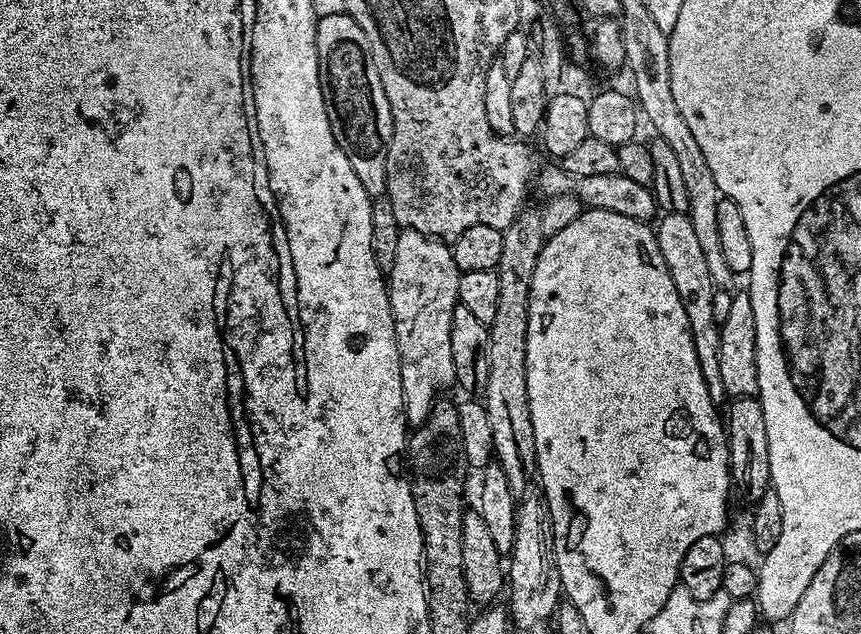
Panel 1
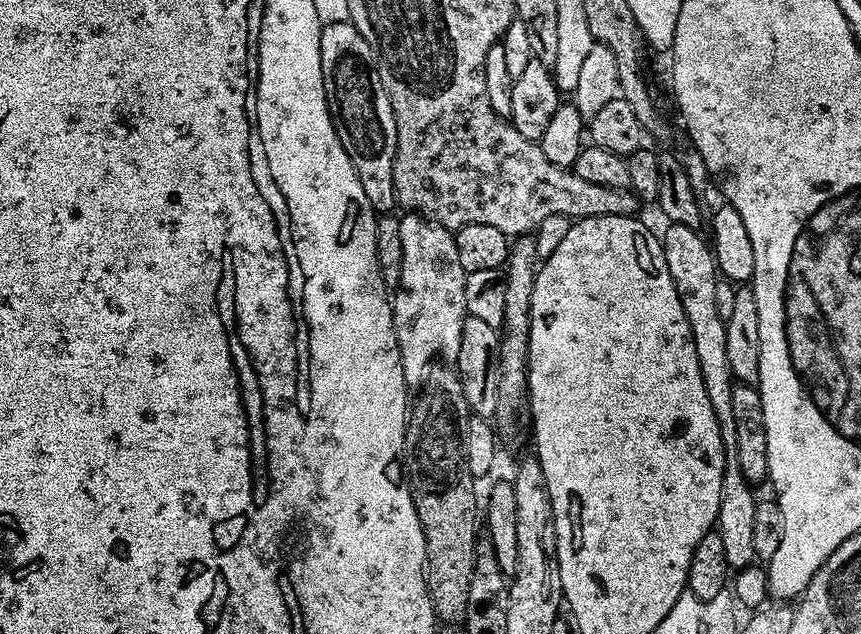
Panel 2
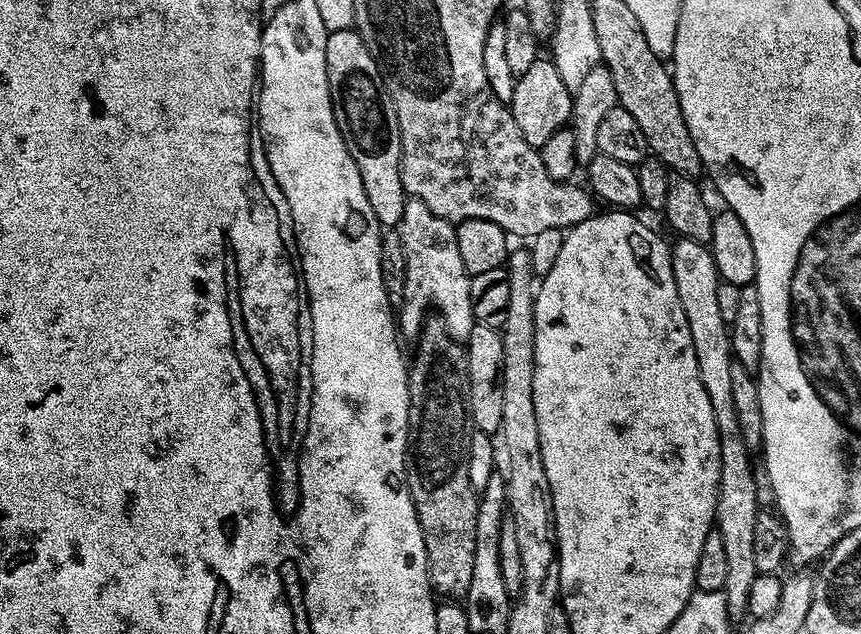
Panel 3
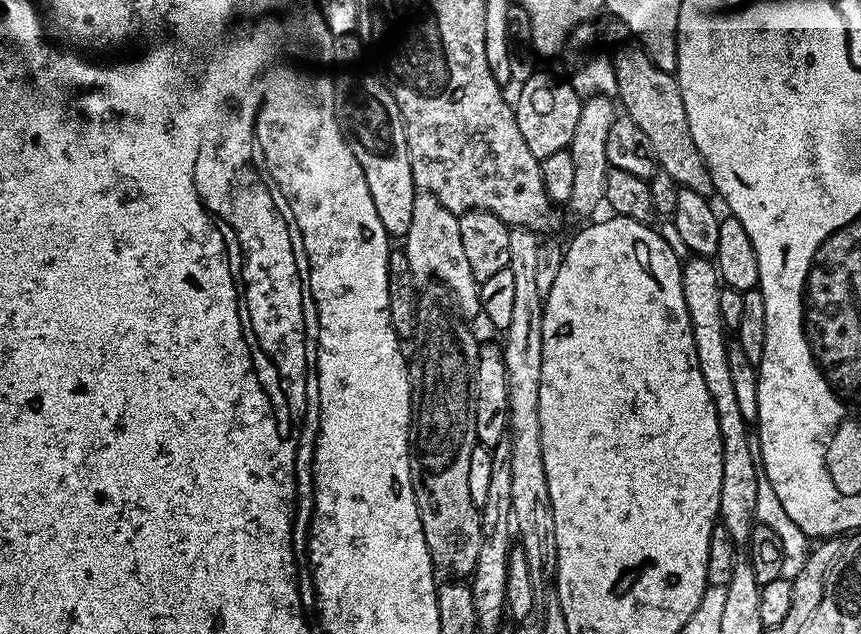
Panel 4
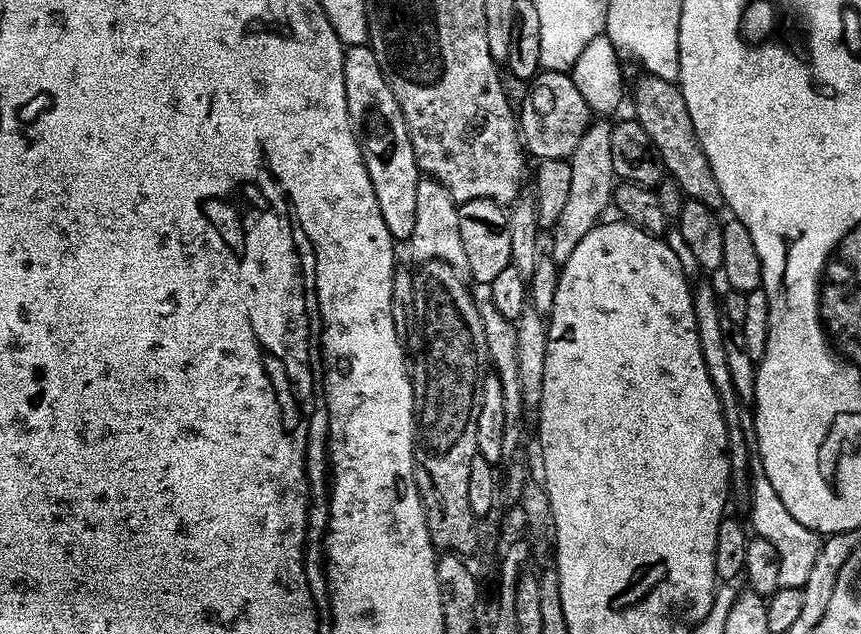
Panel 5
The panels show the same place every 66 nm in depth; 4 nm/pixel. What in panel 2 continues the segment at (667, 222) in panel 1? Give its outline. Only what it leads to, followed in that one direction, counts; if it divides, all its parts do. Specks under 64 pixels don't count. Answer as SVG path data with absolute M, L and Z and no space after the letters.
M673 224L666 226L665 232L661 233L661 244L663 246L664 253L666 254L666 270L670 270L670 278L674 278L674 290L678 290L678 302L682 302L682 310L686 310L686 322L690 322L690 334L694 338L694 350L698 350L698 370L702 370L702 386L706 386L706 398L710 398L710 406L714 406L714 418L718 422L718 430L722 434L722 442L724 443L724 473L722 474L722 498L718 502L718 514L716 515L716 523L714 525L715 531L720 533L722 538L722 546L726 549L726 562L729 569L739 570L745 568L750 563L756 560L754 554L754 510L758 503L758 496L755 496L753 485L746 482L746 478L742 476L742 469L738 466L738 438L736 437L736 419L733 413L732 404L732 385L734 383L732 379L732 371L730 370L730 362L726 359L726 321L722 318L718 318L718 301L714 299L714 290L716 289L716 282L718 279L718 273L716 271L716 259L712 253L711 243L708 243L700 236L700 232L695 228L690 228L686 225Z

